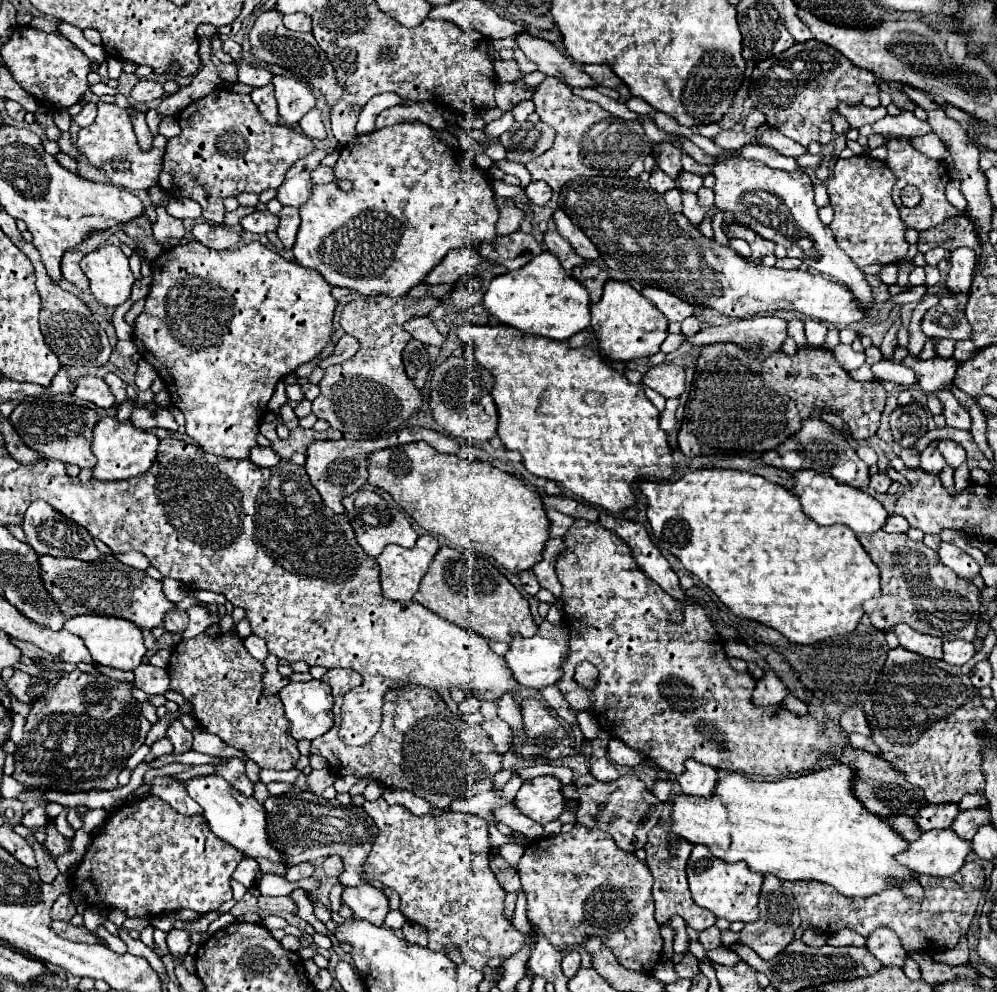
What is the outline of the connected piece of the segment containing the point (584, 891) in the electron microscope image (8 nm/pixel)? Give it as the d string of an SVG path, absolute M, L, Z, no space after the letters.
M574 824L572 832L546 836L526 846L518 866L522 890L528 898L528 918L550 940L556 950L580 946L588 936L598 936L604 946L618 958L618 962L634 972L652 972L654 964L662 956L660 924L654 920L652 900L652 876L646 862L638 860L630 852L622 852L610 834L600 830L588 830Z

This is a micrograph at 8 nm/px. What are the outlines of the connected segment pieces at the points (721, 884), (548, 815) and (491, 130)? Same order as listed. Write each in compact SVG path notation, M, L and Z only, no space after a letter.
M694 846L686 864L686 872L694 902L702 908L708 908L716 918L726 918L730 922L752 922L758 918L758 896L764 876L750 872L744 862L728 864L714 858L706 846Z
M538 776L526 780L518 790L514 804L520 808L522 814L542 826L556 820L566 806L562 796L562 784L554 776Z
M504 112L502 118L498 118L498 120L490 122L490 124L486 124L486 128L484 128L484 136L486 136L486 138L498 138L506 128L512 126L512 122L514 122L514 116L508 114L508 112Z

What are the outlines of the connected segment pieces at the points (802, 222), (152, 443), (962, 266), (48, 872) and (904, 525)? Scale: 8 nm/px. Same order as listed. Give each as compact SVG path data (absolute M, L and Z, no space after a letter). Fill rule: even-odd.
M734 158L734 160L716 164L712 168L712 174L716 178L716 184L714 184L716 206L722 212L732 212L736 222L748 226L762 238L772 240L776 244L784 244L784 248L788 250L788 258L800 258L816 272L826 272L832 278L836 278L856 296L856 300L862 306L866 306L866 308L874 306L874 294L872 294L864 274L860 272L860 268L854 268L854 262L850 260L850 256L846 256L838 248L830 228L826 224L822 224L822 220L818 218L818 208L814 204L810 174L806 174L802 170L792 170L792 172L774 170L758 160L742 160L742 158ZM758 190L770 192L778 198L766 198L766 200L764 198L744 198L748 192L758 192ZM802 238L812 240L810 252L804 252L798 246L798 242Z
M106 416L94 426L94 442L92 442L92 454L96 456L96 466L92 470L96 480L128 480L134 478L150 468L156 460L156 448L158 438L150 432L142 432L134 428L130 422L120 424L116 418Z
M956 248L950 252L950 272L946 278L946 288L952 296L956 296L958 308L964 310L968 302L968 290L974 278L974 250Z
M28 836L30 846L34 846L36 852L36 862L38 862L38 874L42 876L42 882L54 882L54 878L60 874L56 868L56 862L52 858L48 858L48 854L44 852L42 844L34 844L34 836Z
M890 514L886 524L882 526L884 532L908 532L908 528L910 528L910 524L906 522L906 518L902 518L898 514Z

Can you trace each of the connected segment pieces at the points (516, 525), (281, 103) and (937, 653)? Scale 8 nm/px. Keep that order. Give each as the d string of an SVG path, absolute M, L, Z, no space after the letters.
M412 442L388 450L374 452L370 456L368 466L368 484L386 490L394 502L406 510L408 516L414 518L418 526L422 526L430 534L440 534L448 538L452 544L462 546L466 550L476 550L492 556L506 570L510 568L526 568L530 570L534 564L542 560L544 546L550 538L550 520L542 506L540 494L536 488L530 488L522 478L508 474L488 462L478 460L460 460L452 454L438 454L424 442Z
M274 76L272 86L280 118L286 126L298 126L298 120L314 108L314 92L290 76Z
M898 624L894 632L906 650L928 658L942 658L942 640L928 634L920 634L912 630L908 624Z

